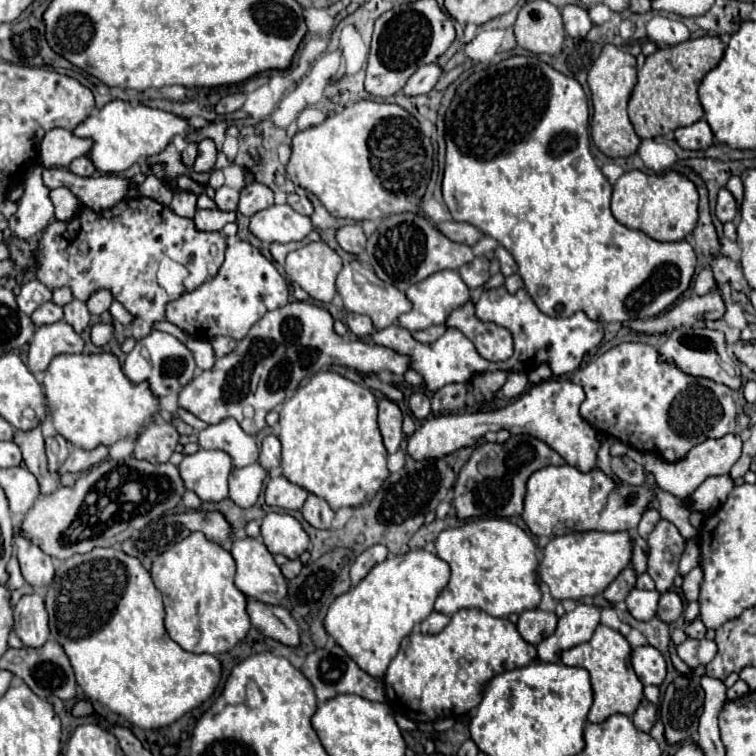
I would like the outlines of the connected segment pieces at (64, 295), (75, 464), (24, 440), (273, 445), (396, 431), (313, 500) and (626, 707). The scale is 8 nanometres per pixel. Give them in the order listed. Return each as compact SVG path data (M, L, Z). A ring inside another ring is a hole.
M67 286L57 288L57 290L53 292L53 298L51 298L51 302L57 304L57 306L65 306L65 304L69 304L71 300L73 300L73 298L71 298L71 290L67 290Z
M99 446L95 450L81 450L81 448L75 448L69 458L65 460L65 464L59 468L59 474L65 474L65 472L83 472L87 468L93 468L97 466L99 462L103 462L109 454L109 448L105 446Z
M37 426L35 430L29 430L29 432L17 430L13 440L23 452L25 466L37 478L41 494L45 496L45 494L55 492L59 488L59 480L55 476L51 476L49 470L47 470L47 456L45 456L45 444L43 444L43 436L41 436L41 426Z
M267 436L263 440L259 464L263 468L277 468L281 464L281 442L277 436Z
M383 398L379 402L379 428L381 428L381 434L383 434L383 444L387 448L389 454L397 452L401 442L403 442L403 432L401 432L401 422L403 422L403 414L399 410L399 406L389 400L389 398Z
M315 494L307 496L301 514L313 528L331 528L331 522L335 518L335 512L329 508L329 504Z
M599 624L589 642L583 642L571 650L565 650L561 654L561 660L567 666L581 666L591 674L593 706L589 710L589 718L587 718L589 722L603 722L613 714L631 716L637 710L639 702L643 700L643 684L639 682L631 666L631 646L621 636L621 632L611 630L609 626Z

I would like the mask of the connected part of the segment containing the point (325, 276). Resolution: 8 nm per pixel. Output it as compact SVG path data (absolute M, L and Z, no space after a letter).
M309 242L287 254L283 270L289 280L297 282L313 300L331 302L337 294L335 278L341 270L341 258L325 242Z

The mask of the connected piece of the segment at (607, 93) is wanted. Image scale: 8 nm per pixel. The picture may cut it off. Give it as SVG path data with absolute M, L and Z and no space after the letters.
M613 44L603 46L601 56L589 70L589 88L591 88L591 102L593 102L593 120L591 120L591 138L595 146L609 158L627 158L637 152L641 138L635 134L629 116L627 116L627 102L631 90L637 80L635 58L629 52L619 50Z

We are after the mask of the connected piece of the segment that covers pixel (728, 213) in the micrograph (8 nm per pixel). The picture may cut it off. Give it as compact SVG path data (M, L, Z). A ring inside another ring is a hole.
M727 188L719 190L719 198L717 198L715 214L717 214L717 218L719 218L723 224L735 220L735 216L737 216L737 202L735 202L733 194L731 194Z

